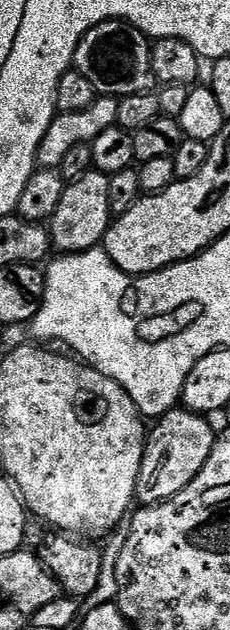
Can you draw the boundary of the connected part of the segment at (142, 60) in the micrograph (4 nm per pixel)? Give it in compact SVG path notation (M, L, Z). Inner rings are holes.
M104 21L91 27L75 51L72 68L77 69L79 75L91 79L95 91L103 97L120 99L127 95L151 93L158 84L151 71L150 38L128 21Z

